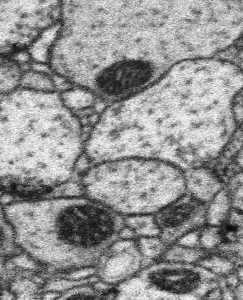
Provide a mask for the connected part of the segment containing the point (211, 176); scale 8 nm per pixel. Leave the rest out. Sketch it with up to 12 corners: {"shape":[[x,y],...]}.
{"shape":[[205,166],[190,170],[186,191],[199,203],[211,203],[225,188]]}

